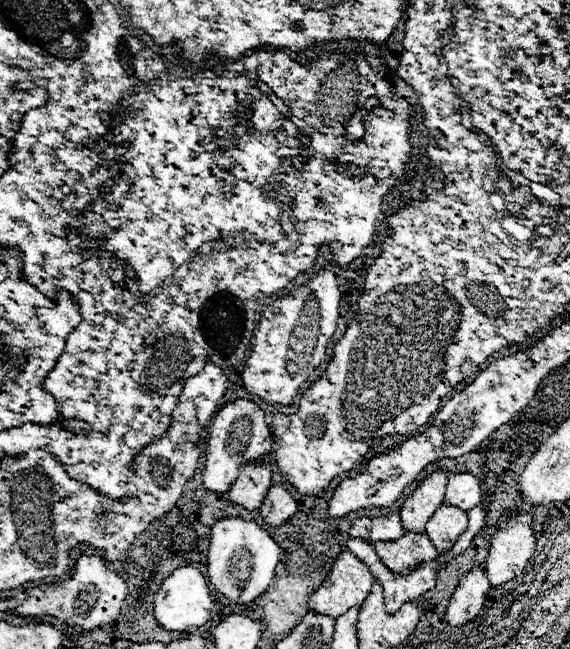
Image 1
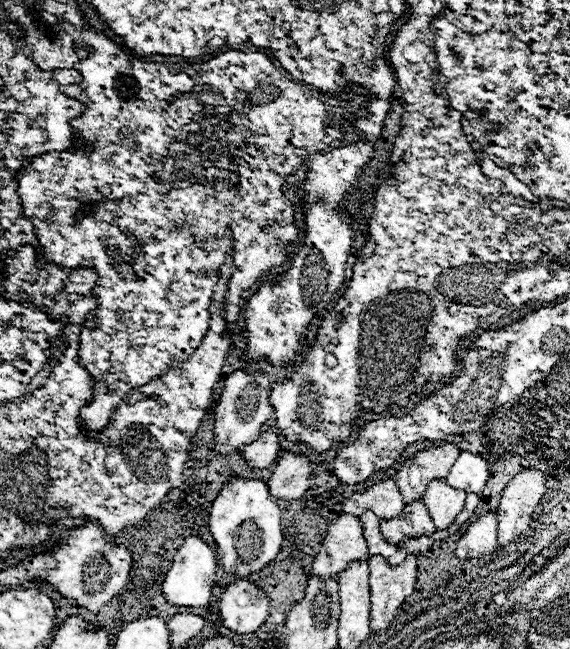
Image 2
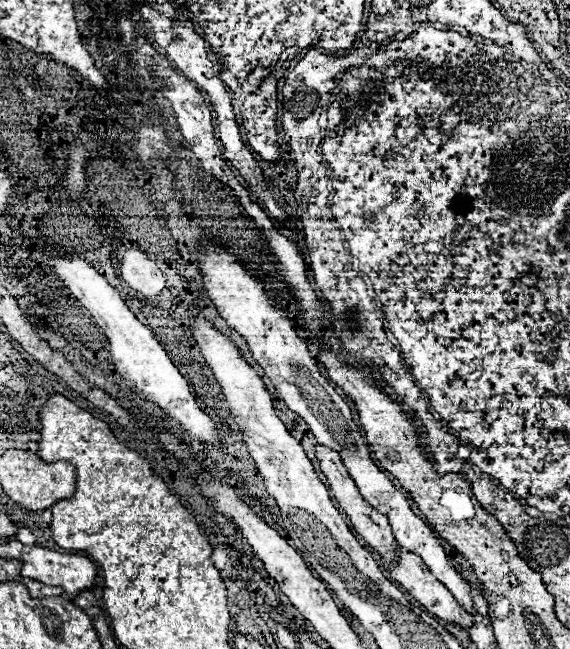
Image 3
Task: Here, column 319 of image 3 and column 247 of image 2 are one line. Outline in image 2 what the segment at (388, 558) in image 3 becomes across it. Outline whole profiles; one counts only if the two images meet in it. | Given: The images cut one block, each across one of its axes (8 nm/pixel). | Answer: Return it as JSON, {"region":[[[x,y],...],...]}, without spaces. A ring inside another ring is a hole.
{"region":[[[268,426],[258,440],[254,440],[252,444],[248,444],[244,448],[244,460],[254,466],[256,470],[266,470],[272,466],[272,462],[278,458],[280,454],[280,438],[276,434],[276,430],[272,426]]]}

